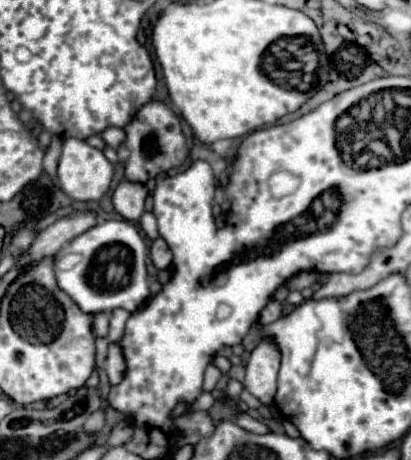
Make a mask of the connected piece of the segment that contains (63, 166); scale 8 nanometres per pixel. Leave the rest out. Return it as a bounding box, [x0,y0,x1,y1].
[57,138,113,202]

